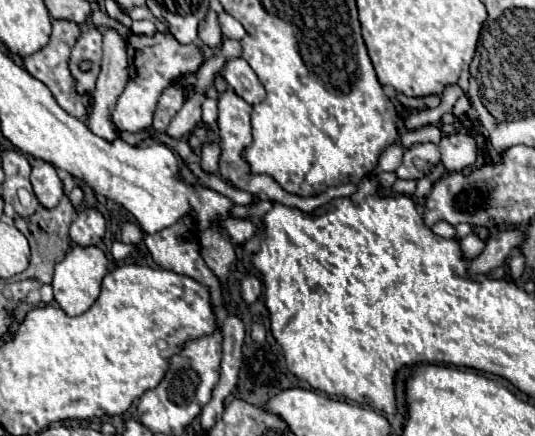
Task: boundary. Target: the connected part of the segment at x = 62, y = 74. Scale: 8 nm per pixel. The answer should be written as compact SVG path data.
M53 18L53 32L51 32L49 44L43 46L41 50L37 50L37 52L31 54L31 56L25 56L25 58L23 58L23 66L25 66L25 70L27 70L31 76L39 78L43 84L49 86L53 98L59 102L59 106L61 106L67 114L71 114L71 116L75 116L77 120L83 120L83 122L85 122L85 120L89 118L89 114L91 114L91 96L89 96L89 94L79 94L79 92L75 90L75 78L73 78L71 72L69 72L71 48L75 46L79 34L81 34L81 26L79 26L79 24L75 24L75 22L63 22L63 20L55 20L55 18Z

